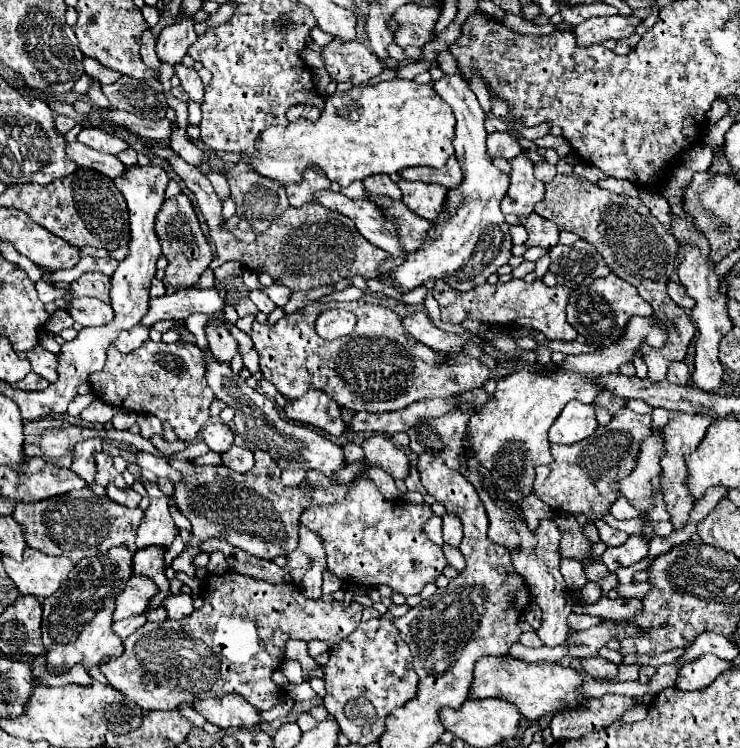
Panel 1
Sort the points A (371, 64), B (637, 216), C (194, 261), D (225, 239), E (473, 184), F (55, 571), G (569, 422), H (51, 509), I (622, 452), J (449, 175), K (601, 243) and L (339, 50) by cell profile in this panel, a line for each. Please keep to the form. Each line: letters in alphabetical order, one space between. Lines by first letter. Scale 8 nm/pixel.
A L
B K
C
D
E
F
G
H
I
J

